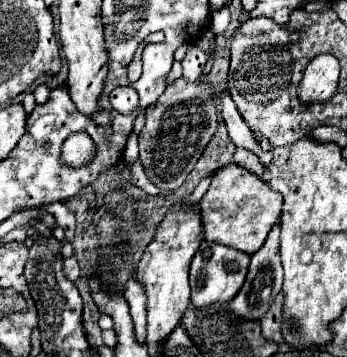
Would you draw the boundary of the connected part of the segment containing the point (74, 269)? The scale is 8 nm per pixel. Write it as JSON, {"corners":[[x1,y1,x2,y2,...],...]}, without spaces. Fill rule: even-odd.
{"corners":[[72,255,68,259,64,259,64,273,70,281,76,281,78,275,80,275,80,265,78,265,78,259]]}

